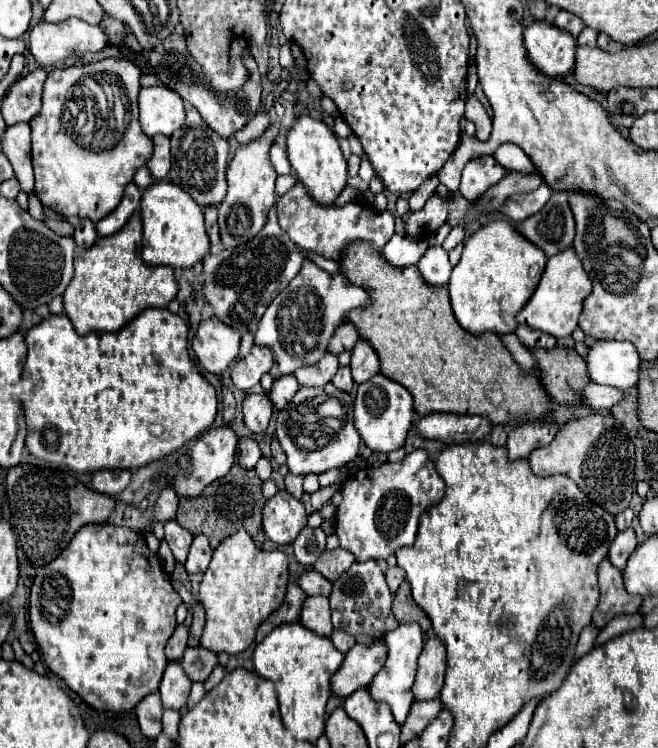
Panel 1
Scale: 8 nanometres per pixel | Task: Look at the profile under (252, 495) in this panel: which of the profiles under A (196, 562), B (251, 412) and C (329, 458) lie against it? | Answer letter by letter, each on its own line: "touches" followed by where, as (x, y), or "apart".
A: touches (206, 537)
B: apart
C: apart

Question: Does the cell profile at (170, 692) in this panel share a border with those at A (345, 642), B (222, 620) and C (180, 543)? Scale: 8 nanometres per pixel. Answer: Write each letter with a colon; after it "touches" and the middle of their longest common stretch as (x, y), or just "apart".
A: apart
B: apart
C: apart

